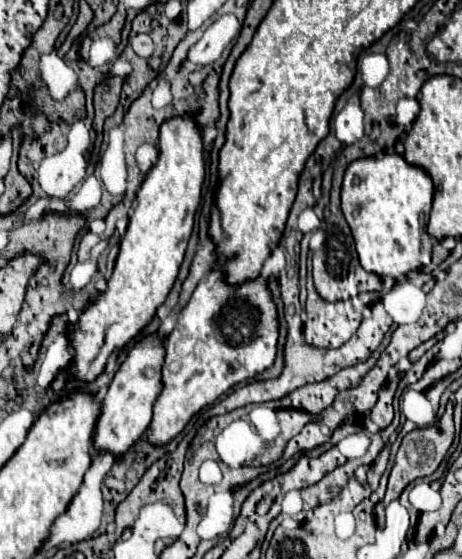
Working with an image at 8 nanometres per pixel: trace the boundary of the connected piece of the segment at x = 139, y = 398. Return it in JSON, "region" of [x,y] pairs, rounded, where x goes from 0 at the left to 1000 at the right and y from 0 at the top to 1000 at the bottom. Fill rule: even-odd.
{"region":[[[344,596],[314,599],[279,628],[275,642],[249,667],[236,699],[223,714],[223,735],[210,753],[206,785],[201,785],[206,807],[223,803],[262,818],[297,785],[310,782],[331,746],[331,721],[353,699],[353,682],[348,682],[353,635],[357,635],[357,606]]]}

